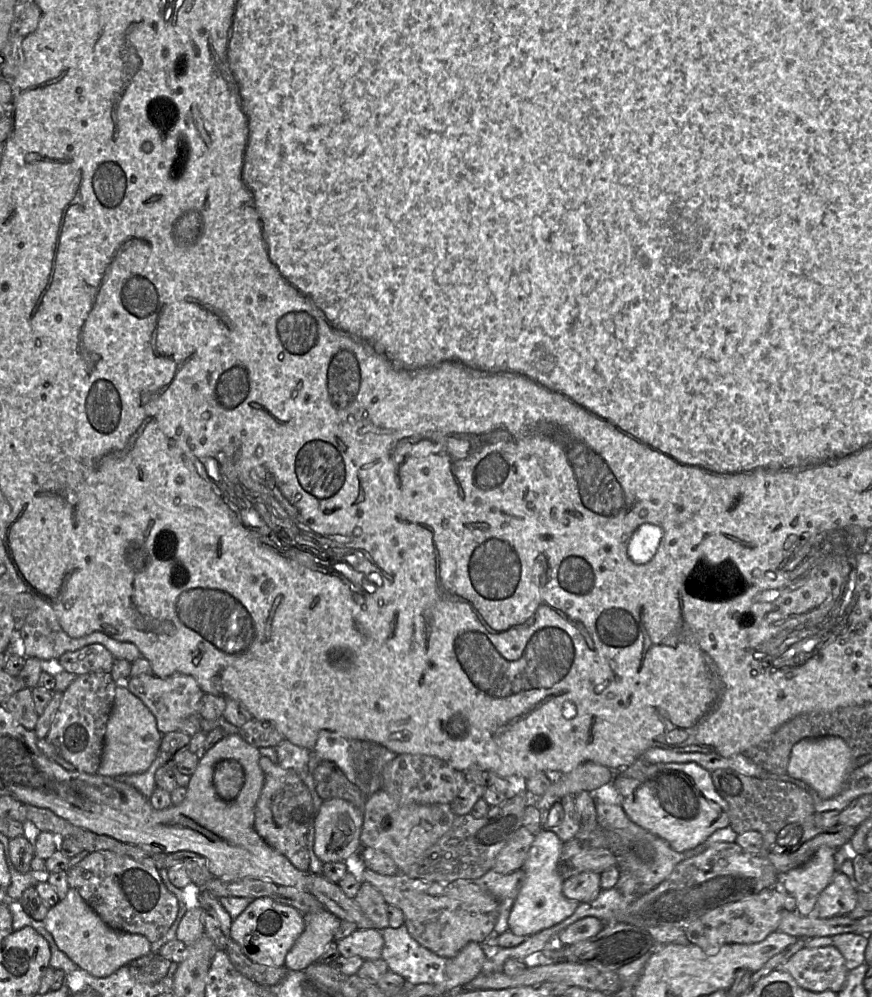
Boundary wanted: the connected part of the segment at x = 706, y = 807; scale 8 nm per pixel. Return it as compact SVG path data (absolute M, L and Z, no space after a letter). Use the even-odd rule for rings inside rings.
M693 762L651 765L640 777L615 775L612 783L621 796L621 807L637 825L666 840L676 852L693 849L715 831L729 826L728 803L714 787L711 773Z

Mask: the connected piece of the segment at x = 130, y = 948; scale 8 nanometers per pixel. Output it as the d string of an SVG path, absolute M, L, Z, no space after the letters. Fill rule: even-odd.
M69 888L65 898L49 909L43 922L57 947L94 977L110 976L120 967L152 953L151 942L145 936L110 928L74 888Z

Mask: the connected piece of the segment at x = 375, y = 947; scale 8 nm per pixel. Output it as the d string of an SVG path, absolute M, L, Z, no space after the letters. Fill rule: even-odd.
M376 928L357 929L349 936L337 941L337 949L345 957L359 956L366 960L381 958L383 936Z

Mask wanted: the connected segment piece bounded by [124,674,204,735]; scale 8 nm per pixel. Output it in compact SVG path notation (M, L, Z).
M154 674L140 675L130 677L124 684L154 715L157 729L162 735L177 731L184 719L190 715L199 714L204 693L190 675L173 674L167 678L159 678Z

